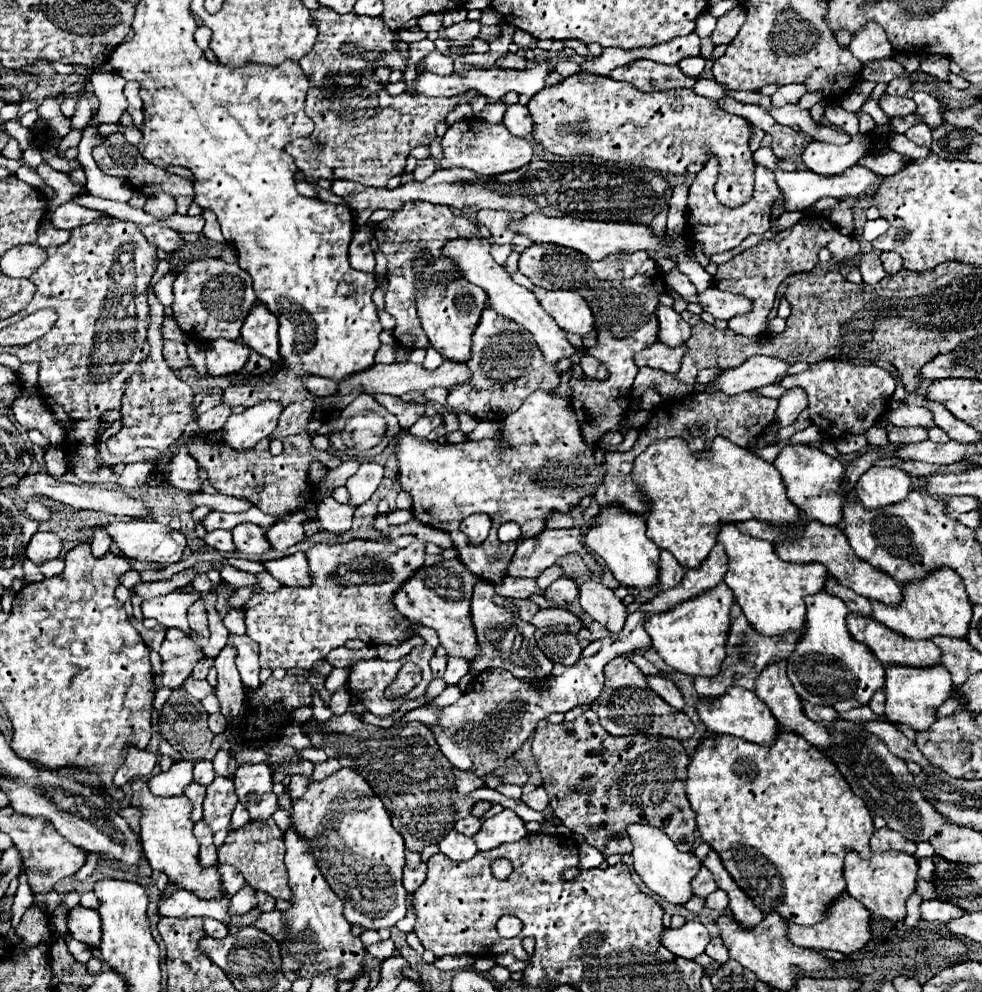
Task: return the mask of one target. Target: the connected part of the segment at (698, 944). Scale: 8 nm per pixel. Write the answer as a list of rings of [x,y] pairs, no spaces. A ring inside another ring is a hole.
[[[685,922],[681,928],[665,928],[661,942],[673,954],[693,960],[705,952],[705,946],[711,942],[709,930],[701,922]]]

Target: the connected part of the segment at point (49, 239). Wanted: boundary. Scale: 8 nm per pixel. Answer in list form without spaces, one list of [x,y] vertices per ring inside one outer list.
[[[47,224],[39,230],[39,236],[37,236],[35,244],[41,246],[41,248],[47,248],[47,246],[53,246],[53,244],[63,244],[67,238],[69,238],[69,232],[55,230],[51,224]]]

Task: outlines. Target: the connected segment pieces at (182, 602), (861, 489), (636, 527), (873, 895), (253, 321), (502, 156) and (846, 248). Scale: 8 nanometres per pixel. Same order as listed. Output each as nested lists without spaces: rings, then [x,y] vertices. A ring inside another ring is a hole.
[[[175,590],[171,594],[143,600],[141,604],[141,614],[143,618],[155,618],[159,624],[165,626],[177,626],[185,628],[187,626],[187,608],[199,598],[199,592],[181,592]]]
[[[873,466],[857,480],[855,492],[867,510],[897,504],[911,492],[911,476],[893,466]]]
[[[617,504],[609,512],[599,512],[599,524],[595,524],[587,534],[587,546],[607,564],[615,580],[621,586],[645,590],[659,584],[659,548],[645,536],[645,518],[633,516],[631,512],[621,512]]]
[[[885,852],[873,854],[871,860],[861,860],[857,854],[847,854],[845,858],[845,880],[847,892],[855,900],[859,900],[873,916],[899,922],[905,918],[905,902],[915,892],[917,884],[917,860],[909,854],[899,852]]]
[[[257,304],[253,312],[249,312],[241,338],[249,344],[251,350],[269,358],[271,362],[279,360],[279,338],[277,338],[277,318],[263,306]]]
[[[469,118],[461,120],[445,132],[441,140],[443,148],[443,160],[439,162],[439,168],[469,168],[481,176],[497,176],[503,172],[511,172],[517,168],[523,168],[525,164],[531,162],[533,158],[533,148],[529,140],[521,140],[513,136],[503,124],[489,124],[479,118]]]
[[[807,214],[803,216],[793,228],[783,230],[775,234],[769,240],[763,240],[757,246],[751,246],[747,250],[737,254],[725,264],[719,264],[719,270],[715,274],[715,286],[733,292],[733,294],[743,294],[753,302],[753,308],[747,314],[738,315],[728,321],[728,327],[743,334],[743,336],[759,336],[767,332],[767,316],[773,308],[775,302],[775,292],[779,284],[797,272],[811,272],[817,266],[817,254],[821,248],[827,248],[831,252],[831,258],[839,264],[853,266],[857,264],[861,256],[861,244],[855,236],[845,236],[835,228],[823,214]]]

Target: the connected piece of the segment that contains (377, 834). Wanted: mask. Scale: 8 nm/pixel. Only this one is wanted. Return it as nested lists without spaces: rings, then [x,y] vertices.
[[[341,768],[323,782],[311,782],[305,796],[293,802],[291,820],[295,832],[309,842],[309,850],[323,878],[343,900],[343,916],[349,924],[381,930],[393,928],[405,918],[407,890],[401,884],[405,842],[393,828],[383,802],[363,776]]]

